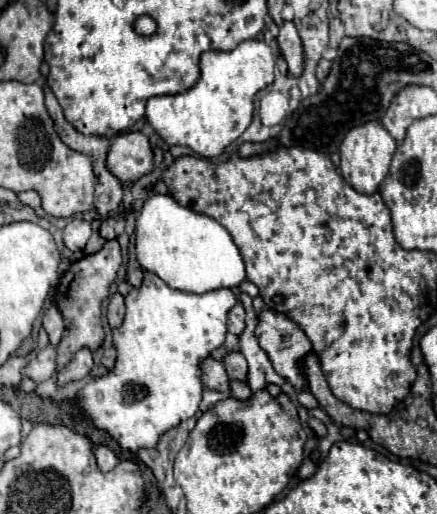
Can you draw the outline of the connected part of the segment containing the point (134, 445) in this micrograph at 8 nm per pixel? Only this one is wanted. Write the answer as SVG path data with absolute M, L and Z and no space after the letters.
M144 272L142 286L132 288L126 296L124 324L112 330L114 348L118 352L116 366L110 374L90 380L74 396L74 404L84 408L94 428L108 432L122 450L130 450L134 454L142 448L154 448L166 430L196 414L204 390L200 382L200 362L210 356L212 350L222 346L226 336L226 314L236 302L238 298L230 290L190 294L170 288L152 272Z

